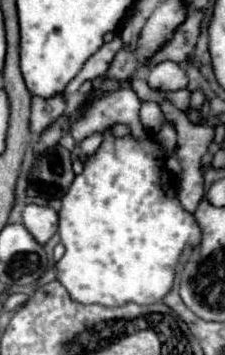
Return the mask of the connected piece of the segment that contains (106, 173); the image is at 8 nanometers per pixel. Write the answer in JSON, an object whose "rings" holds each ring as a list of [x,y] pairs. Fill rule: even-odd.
{"rings":[[[111,127],[107,131],[103,131],[103,143],[99,145],[99,149],[85,159],[85,167],[81,175],[75,175],[73,185],[69,187],[69,191],[63,197],[63,207],[59,211],[59,237],[61,243],[65,245],[65,255],[55,263],[57,265],[57,281],[67,289],[67,293],[71,295],[71,299],[75,299],[77,303],[83,305],[103,305],[103,307],[119,307],[119,305],[127,305],[127,303],[137,303],[137,305],[151,305],[151,303],[159,303],[163,301],[163,297],[171,291],[173,287],[173,279],[175,279],[175,267],[179,263],[179,257],[183,253],[183,249],[189,247],[197,247],[199,239],[201,239],[201,231],[199,231],[199,223],[195,223],[193,213],[187,213],[179,199],[177,199],[177,175],[173,175],[167,167],[165,167],[165,153],[161,149],[161,145],[155,141],[155,137],[149,133],[147,139],[135,139],[133,135],[125,135],[125,137],[115,137]]]}

